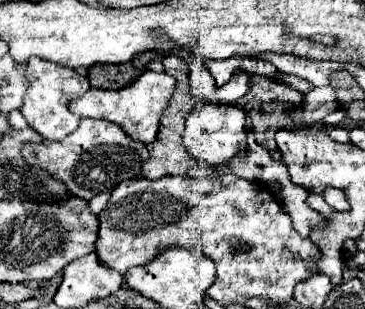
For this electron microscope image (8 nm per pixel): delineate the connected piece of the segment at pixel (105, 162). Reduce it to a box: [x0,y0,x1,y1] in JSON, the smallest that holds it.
[21,118,149,200]

